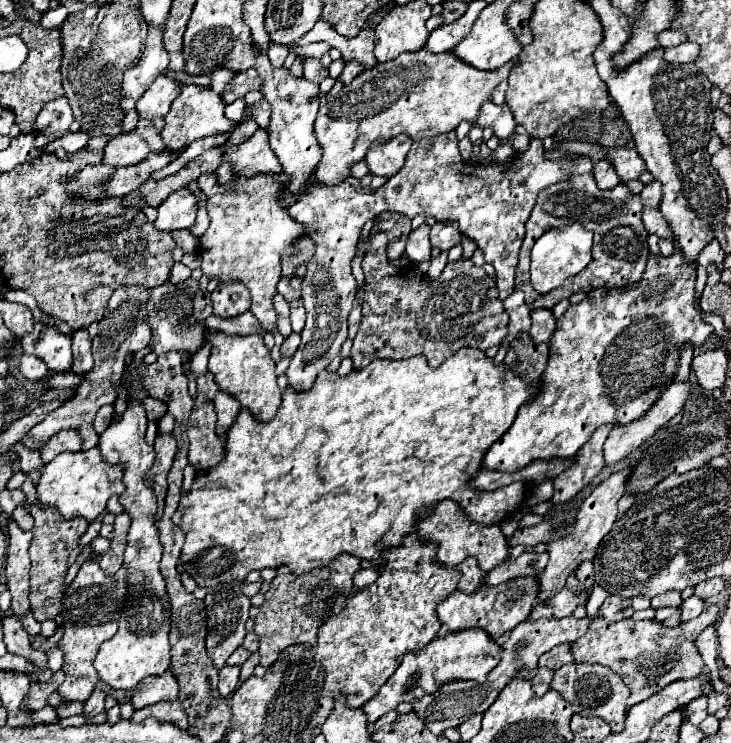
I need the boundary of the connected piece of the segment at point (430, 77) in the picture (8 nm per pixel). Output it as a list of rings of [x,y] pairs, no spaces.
[[[422,47],[420,51],[404,53],[392,61],[376,63],[350,85],[342,87],[336,97],[320,99],[314,133],[322,147],[322,161],[314,171],[314,179],[326,185],[344,181],[350,175],[352,163],[364,159],[374,141],[388,141],[400,133],[418,141],[422,137],[454,131],[464,119],[474,123],[480,105],[490,99],[492,89],[508,77],[516,61],[518,57],[508,61],[502,69],[480,71],[464,63],[452,51],[432,53]]]

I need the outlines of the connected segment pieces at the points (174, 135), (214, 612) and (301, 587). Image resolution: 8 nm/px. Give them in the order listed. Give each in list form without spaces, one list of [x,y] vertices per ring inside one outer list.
[[[182,85],[180,95],[172,101],[168,115],[164,117],[166,125],[160,131],[166,147],[174,153],[186,149],[192,141],[208,135],[220,135],[220,133],[230,133],[236,123],[228,121],[224,115],[224,101],[214,93],[212,87],[196,87],[196,85]]]
[[[232,581],[232,585],[220,585],[220,589],[208,591],[204,597],[206,605],[206,623],[208,623],[208,635],[206,635],[206,651],[214,665],[220,669],[224,667],[226,659],[232,655],[236,647],[242,645],[242,639],[246,635],[244,623],[248,619],[248,609],[250,609],[250,597],[242,593],[244,581]]]
[[[340,553],[336,561],[320,569],[312,569],[296,577],[286,565],[276,569],[276,577],[270,581],[270,589],[264,593],[264,605],[256,617],[254,633],[260,637],[260,665],[270,667],[282,649],[294,643],[316,643],[318,627],[344,605],[344,599],[352,593],[352,575],[360,569],[360,559],[348,553]]]

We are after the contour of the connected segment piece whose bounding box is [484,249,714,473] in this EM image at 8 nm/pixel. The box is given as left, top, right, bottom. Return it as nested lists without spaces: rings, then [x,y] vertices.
[[[680,249],[668,257],[650,253],[640,283],[628,285],[628,289],[594,289],[584,301],[570,305],[558,319],[556,331],[550,339],[550,357],[540,379],[540,393],[532,403],[520,407],[512,429],[508,429],[508,433],[504,433],[504,437],[488,449],[484,467],[512,473],[534,459],[574,457],[600,425],[626,425],[642,417],[660,393],[674,381],[682,345],[690,343],[698,349],[714,333],[712,325],[702,319],[694,283],[696,263],[688,263]]]

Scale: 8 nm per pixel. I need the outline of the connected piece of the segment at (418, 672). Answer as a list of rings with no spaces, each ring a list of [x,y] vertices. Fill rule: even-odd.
[[[466,629],[460,633],[448,633],[446,637],[436,637],[418,653],[406,653],[400,667],[394,675],[380,687],[380,691],[362,707],[368,715],[370,723],[374,723],[380,715],[396,709],[402,701],[420,699],[424,693],[434,693],[442,683],[454,679],[472,679],[482,683],[488,673],[500,663],[502,647],[488,637],[482,629]]]

